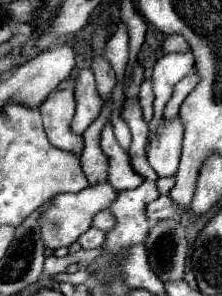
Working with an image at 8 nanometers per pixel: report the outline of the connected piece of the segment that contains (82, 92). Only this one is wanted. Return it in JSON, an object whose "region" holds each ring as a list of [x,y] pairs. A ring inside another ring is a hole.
{"region":[[[79,69],[73,79],[73,85],[75,85],[77,107],[75,107],[75,117],[71,121],[71,131],[81,135],[97,119],[103,103],[95,87],[93,73],[89,69]]]}

